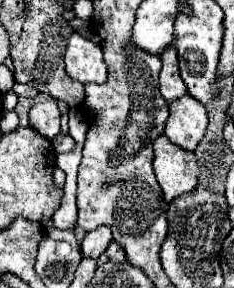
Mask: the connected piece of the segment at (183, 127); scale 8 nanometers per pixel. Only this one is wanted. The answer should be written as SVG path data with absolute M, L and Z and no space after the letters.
M186 95L170 103L170 117L166 121L164 135L172 143L188 151L194 151L204 137L206 125L208 125L208 117L204 105L200 101L194 101L190 95Z

